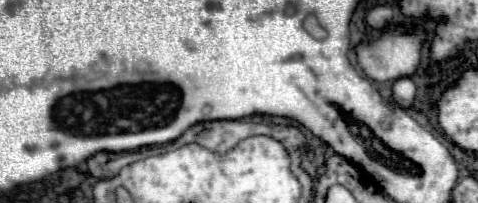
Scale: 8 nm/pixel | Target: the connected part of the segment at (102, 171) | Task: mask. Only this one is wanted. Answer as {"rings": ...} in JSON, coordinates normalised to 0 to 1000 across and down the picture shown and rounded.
{"rings":[[[203,754],[186,773],[182,842],[203,882],[228,882],[262,813],[262,754]]]}

